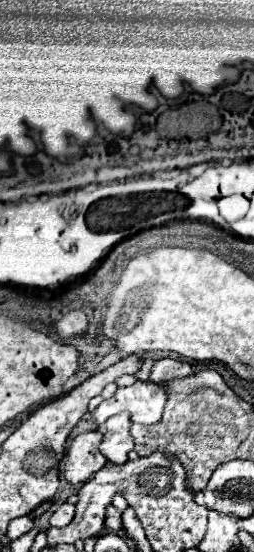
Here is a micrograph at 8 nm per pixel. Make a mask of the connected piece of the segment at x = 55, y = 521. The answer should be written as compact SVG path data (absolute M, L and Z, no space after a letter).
M63 503L63 505L59 505L59 507L51 513L49 525L53 525L53 527L65 527L67 523L71 523L73 515L75 515L75 505Z

